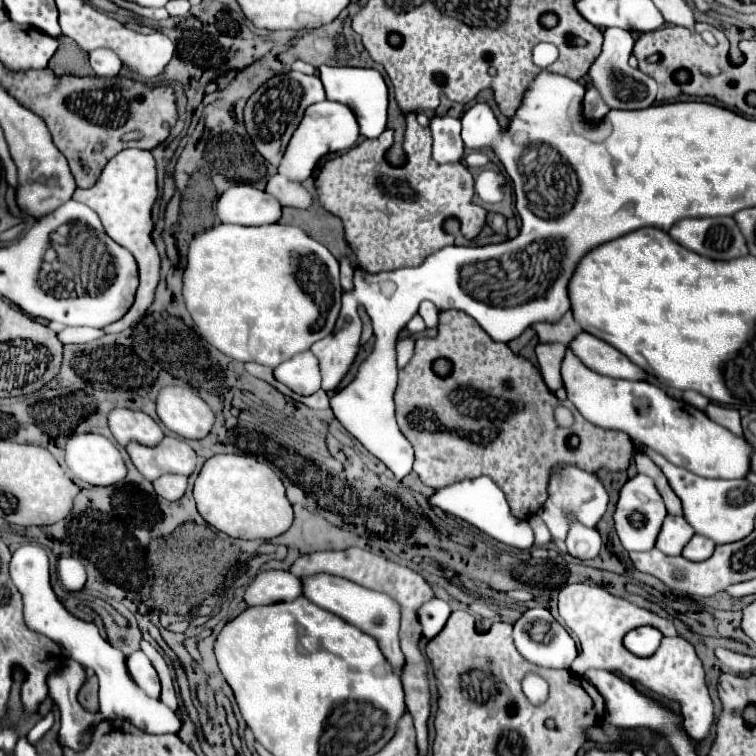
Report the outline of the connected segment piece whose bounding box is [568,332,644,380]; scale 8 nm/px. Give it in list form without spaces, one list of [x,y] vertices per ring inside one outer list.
[[[580,332],[568,346],[584,366],[594,370],[596,374],[608,376],[608,378],[626,378],[626,380],[644,380],[644,370],[632,364],[622,352],[618,352],[608,342],[588,334]]]

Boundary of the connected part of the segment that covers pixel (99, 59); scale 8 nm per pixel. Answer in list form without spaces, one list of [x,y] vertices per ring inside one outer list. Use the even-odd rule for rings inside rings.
[[[98,48],[90,52],[90,66],[98,76],[116,76],[122,68],[122,62],[110,48]]]

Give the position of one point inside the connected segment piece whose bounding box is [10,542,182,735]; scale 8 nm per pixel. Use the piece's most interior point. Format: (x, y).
(120, 697)

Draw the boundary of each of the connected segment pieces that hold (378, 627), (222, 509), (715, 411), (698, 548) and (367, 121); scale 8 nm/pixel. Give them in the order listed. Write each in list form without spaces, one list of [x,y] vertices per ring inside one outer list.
[[[332,574],[308,576],[308,578],[302,578],[302,582],[304,582],[304,596],[310,602],[314,602],[316,606],[320,606],[324,610],[330,610],[332,614],[344,618],[346,622],[354,624],[362,632],[374,636],[380,642],[382,654],[388,658],[388,662],[392,662],[392,668],[400,676],[400,668],[402,668],[402,662],[404,662],[400,646],[398,646],[400,606],[396,606],[396,602],[392,598],[388,598],[386,594],[368,590],[364,586],[352,586],[350,580],[344,580],[344,578],[338,578],[338,576],[332,576]]]
[[[248,454],[212,456],[196,478],[194,498],[200,516],[230,538],[272,540],[284,534],[294,522],[294,510],[280,476],[268,464]]]
[[[710,402],[704,412],[714,420],[718,422],[720,426],[726,426],[728,430],[732,430],[734,434],[742,434],[742,426],[740,426],[740,414],[736,408],[726,408],[726,406],[720,406],[720,404],[714,404]]]
[[[696,534],[688,542],[688,546],[684,548],[682,556],[688,558],[688,560],[698,560],[700,562],[700,560],[708,560],[714,554],[714,548],[716,548],[716,544],[710,538],[706,538],[702,534]]]
[[[320,66],[320,80],[326,88],[328,100],[344,102],[350,110],[354,110],[360,122],[360,134],[366,138],[378,138],[386,130],[386,110],[388,110],[388,88],[378,70],[372,68],[332,68]]]

